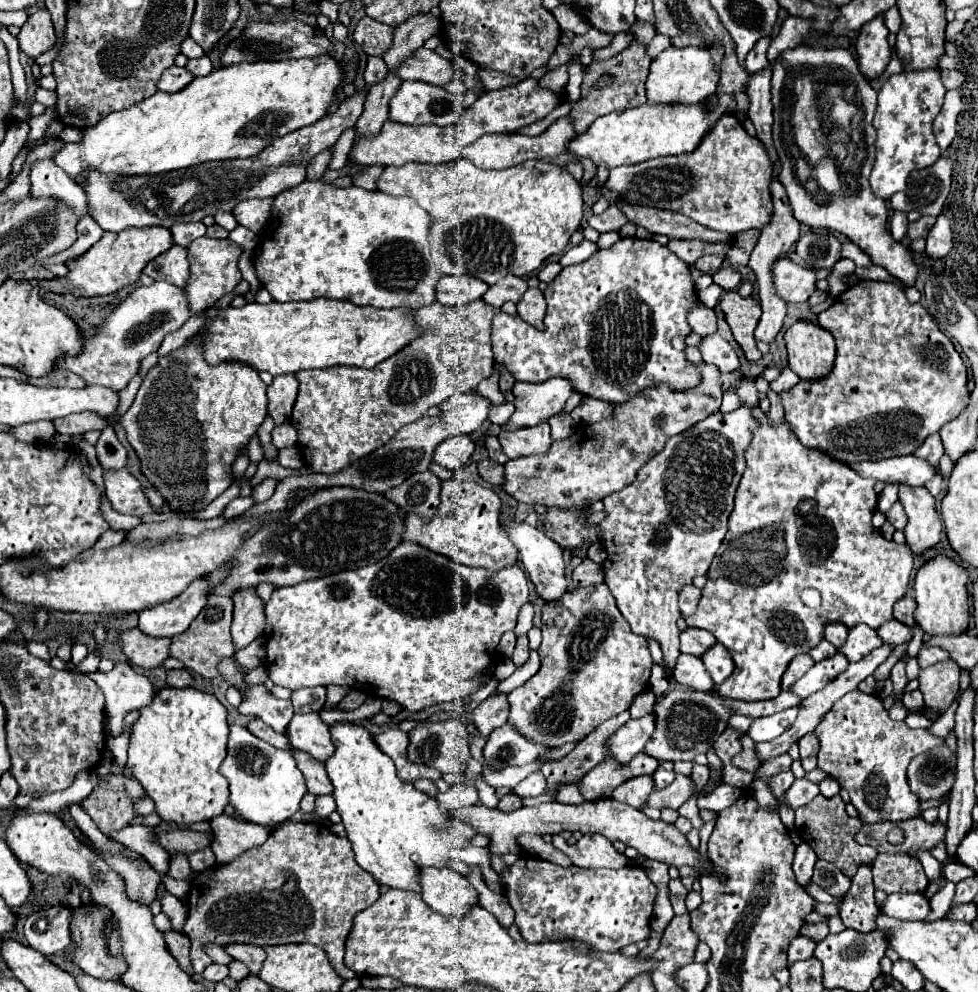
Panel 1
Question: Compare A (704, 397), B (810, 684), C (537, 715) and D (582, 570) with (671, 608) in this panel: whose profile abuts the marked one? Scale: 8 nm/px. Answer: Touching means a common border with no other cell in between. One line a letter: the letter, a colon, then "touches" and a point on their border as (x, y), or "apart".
A: touches (658, 452)
B: apart
C: touches (622, 614)
D: touches (603, 573)

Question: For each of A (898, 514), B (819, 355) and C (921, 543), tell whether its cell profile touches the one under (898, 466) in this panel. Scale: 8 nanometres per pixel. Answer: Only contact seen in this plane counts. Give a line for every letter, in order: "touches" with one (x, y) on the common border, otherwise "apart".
A: apart
B: apart
C: touches (910, 486)

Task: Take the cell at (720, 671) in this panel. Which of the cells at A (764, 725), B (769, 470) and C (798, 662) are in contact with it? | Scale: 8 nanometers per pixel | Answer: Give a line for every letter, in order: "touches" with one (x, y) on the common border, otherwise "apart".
A: apart
B: touches (732, 661)
C: apart

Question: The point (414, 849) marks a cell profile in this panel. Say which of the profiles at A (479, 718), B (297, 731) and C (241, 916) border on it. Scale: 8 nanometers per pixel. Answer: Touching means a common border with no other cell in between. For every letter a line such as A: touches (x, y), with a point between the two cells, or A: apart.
A: apart
B: touches (332, 743)
C: touches (359, 865)

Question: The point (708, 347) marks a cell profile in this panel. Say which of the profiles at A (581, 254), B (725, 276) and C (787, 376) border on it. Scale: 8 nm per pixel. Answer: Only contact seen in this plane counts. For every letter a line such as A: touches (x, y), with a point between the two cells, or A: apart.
A: apart
B: apart
C: apart

